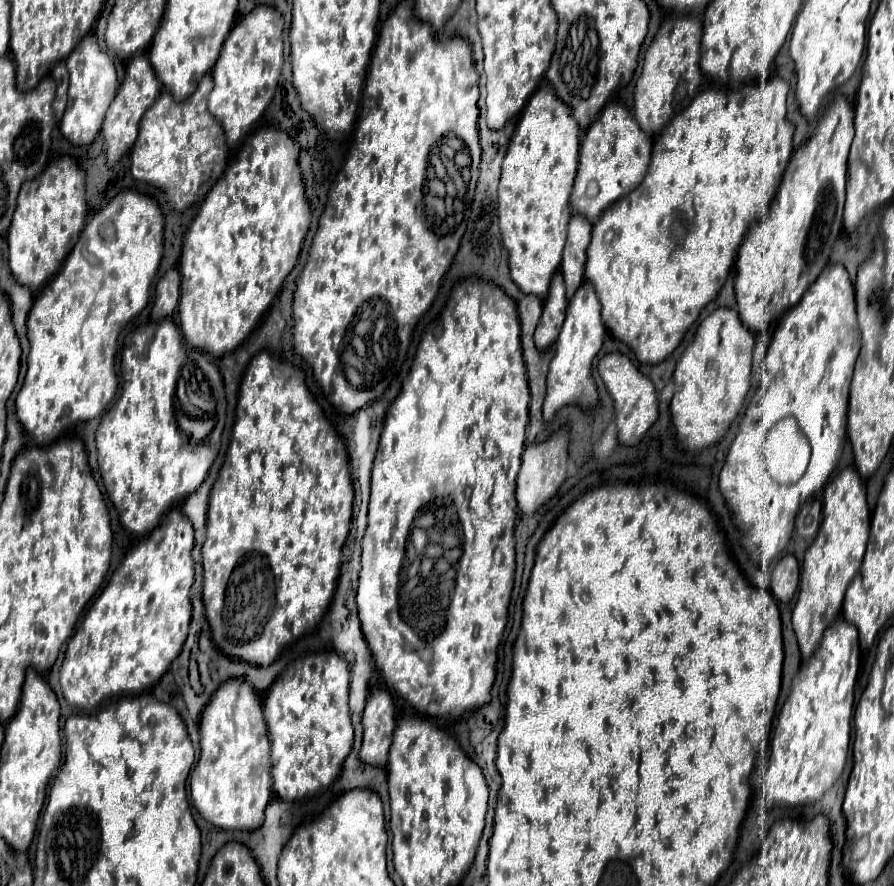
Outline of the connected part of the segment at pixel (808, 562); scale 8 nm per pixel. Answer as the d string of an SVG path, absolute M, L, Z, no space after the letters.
M854 468L842 470L824 490L824 508L822 524L816 540L804 554L798 598L792 612L792 628L802 652L802 658L810 658L818 646L828 624L836 620L842 608L842 598L848 582L860 570L862 556L870 532L870 510L866 504L864 484Z

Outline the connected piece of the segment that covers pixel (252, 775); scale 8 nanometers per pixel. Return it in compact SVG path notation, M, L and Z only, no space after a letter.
M228 678L218 686L212 700L206 704L200 718L200 760L190 776L190 796L194 808L202 818L218 828L226 830L256 830L264 822L264 808L272 800L272 778L270 778L270 738L262 716L262 704L246 680Z

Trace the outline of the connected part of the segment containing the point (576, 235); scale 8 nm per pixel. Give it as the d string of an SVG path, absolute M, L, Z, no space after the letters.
M572 216L568 224L568 238L562 256L562 274L566 284L566 296L572 298L576 288L584 280L584 264L586 264L586 248L590 244L592 224L584 220L584 216Z

